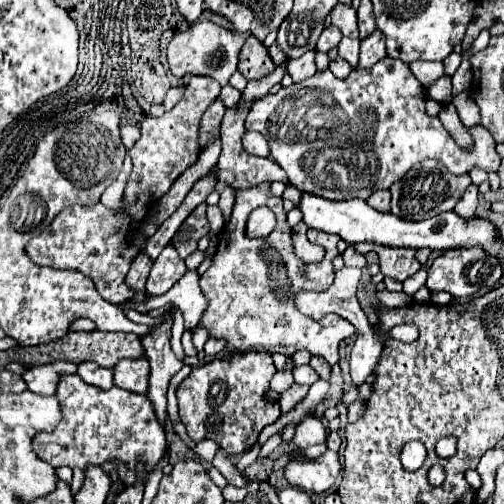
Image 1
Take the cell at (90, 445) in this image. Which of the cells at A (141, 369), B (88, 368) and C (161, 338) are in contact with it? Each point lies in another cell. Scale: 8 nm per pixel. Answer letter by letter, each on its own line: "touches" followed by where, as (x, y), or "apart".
A: touches (129, 390)
B: touches (91, 384)
C: touches (154, 412)

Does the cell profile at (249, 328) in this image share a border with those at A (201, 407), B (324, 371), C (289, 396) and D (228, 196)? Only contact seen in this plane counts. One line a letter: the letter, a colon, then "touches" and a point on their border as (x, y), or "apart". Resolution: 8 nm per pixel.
A: touches (247, 350)
B: touches (324, 358)
C: apart
D: touches (232, 206)

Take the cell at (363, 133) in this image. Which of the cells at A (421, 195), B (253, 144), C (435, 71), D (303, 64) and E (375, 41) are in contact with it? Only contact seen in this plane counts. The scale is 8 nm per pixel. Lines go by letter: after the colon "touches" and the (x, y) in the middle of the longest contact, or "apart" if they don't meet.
A: touches (423, 160)
B: touches (264, 138)
C: touches (415, 77)
D: touches (305, 78)
E: touches (373, 64)

